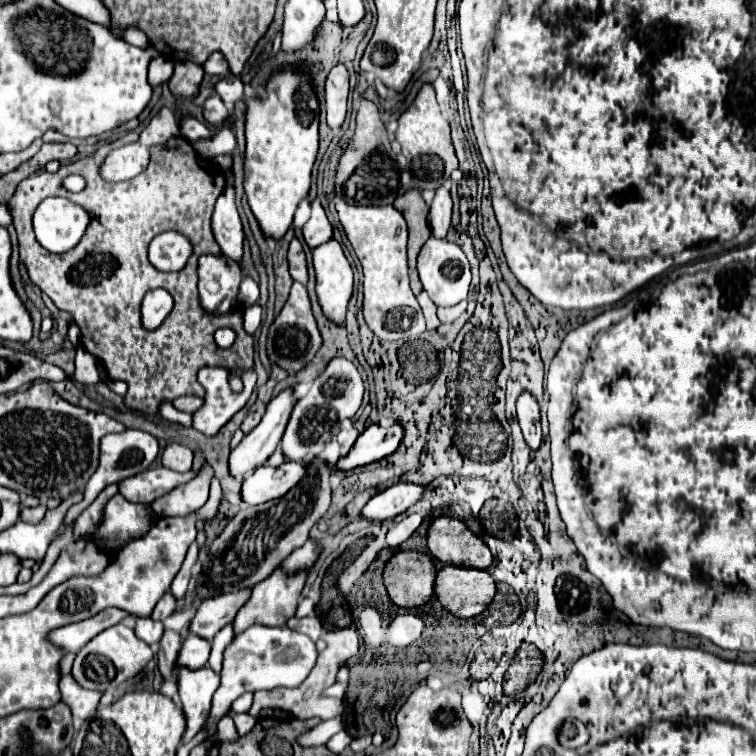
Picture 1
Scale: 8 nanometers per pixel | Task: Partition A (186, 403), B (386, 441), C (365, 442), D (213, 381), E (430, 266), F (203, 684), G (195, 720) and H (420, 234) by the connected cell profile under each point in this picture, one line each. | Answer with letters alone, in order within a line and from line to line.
A
B C
D
E
F G
H

